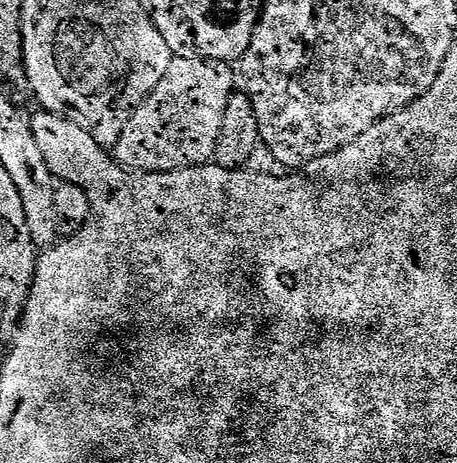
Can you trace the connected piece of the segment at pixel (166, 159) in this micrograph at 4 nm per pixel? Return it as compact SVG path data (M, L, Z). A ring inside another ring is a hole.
M179 55L167 66L151 89L151 94L132 111L115 141L113 156L120 165L140 173L163 173L166 169L184 169L186 165L210 162L221 127L225 103L237 89L237 73L226 61L215 61L202 55Z

